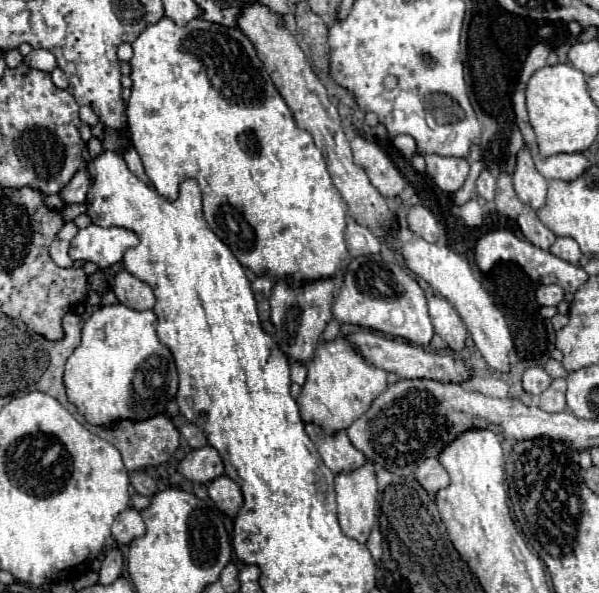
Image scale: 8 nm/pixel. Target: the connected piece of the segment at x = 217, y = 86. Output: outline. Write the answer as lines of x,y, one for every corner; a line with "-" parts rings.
164,17
158,23
148,25
140,33
140,37
132,43
132,49
134,49
134,57
130,61
130,65
132,65
130,77
132,77
134,85
132,85
132,95
130,95
128,109
126,109
130,141
132,141
132,147
138,151
138,155
144,163
146,175
154,183
156,191
166,199
176,199
178,185
186,179
196,179
202,189
204,219
206,219
208,227
216,233
216,237
220,237
220,241
224,241
224,245
228,245
228,249
236,255
236,259
242,263
242,267
252,269
256,275
272,277
274,281
284,279
290,285
304,285
304,283
312,283
318,279
336,277
340,273
342,261
346,257
344,229
346,229
348,207
330,179
322,151
314,145
314,139
308,131
298,129
290,107
286,105
282,95
276,91
272,79
264,73
262,63
256,57
256,51
254,51
254,45
250,43
250,39
236,27
224,27
218,23
204,21
204,19
194,19
188,25
180,27
172,19

